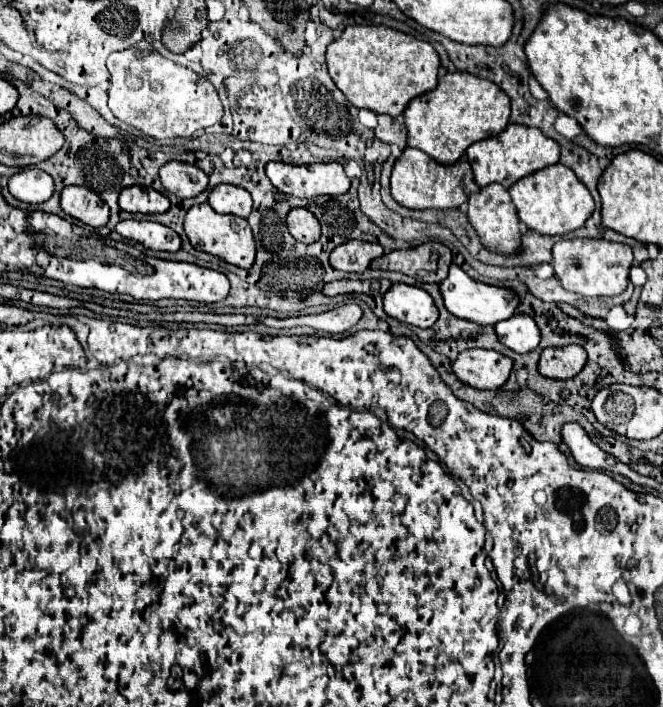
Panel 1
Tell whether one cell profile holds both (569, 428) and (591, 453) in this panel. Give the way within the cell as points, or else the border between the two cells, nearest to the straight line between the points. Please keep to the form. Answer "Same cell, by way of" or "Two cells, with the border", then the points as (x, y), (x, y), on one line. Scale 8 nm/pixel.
Same cell, by way of (581, 441)

